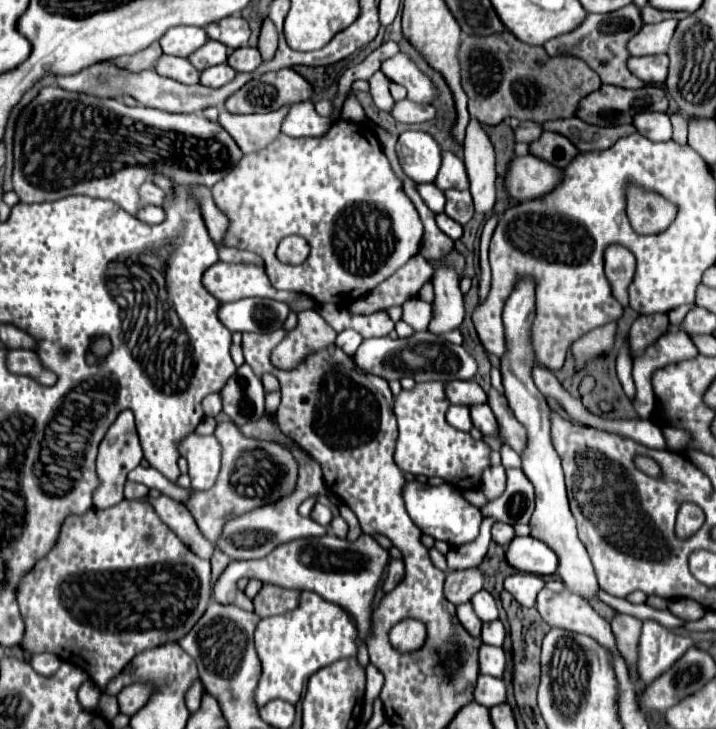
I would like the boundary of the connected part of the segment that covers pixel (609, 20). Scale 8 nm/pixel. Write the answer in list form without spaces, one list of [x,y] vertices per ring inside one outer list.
[[[651,5],[641,7],[641,11],[613,11],[613,13],[605,13],[605,15],[587,15],[587,19],[583,21],[583,25],[567,35],[555,37],[553,41],[547,41],[543,47],[545,51],[553,57],[553,55],[569,55],[569,57],[579,57],[583,59],[599,77],[603,83],[609,85],[617,85],[617,87],[627,87],[627,89],[641,89],[649,83],[633,77],[633,73],[629,73],[627,61],[629,61],[629,51],[625,49],[627,41],[631,41],[631,37],[635,37],[639,33],[639,29],[645,23],[659,23],[665,19],[685,19],[689,17],[689,13],[685,11],[661,11],[655,9]]]

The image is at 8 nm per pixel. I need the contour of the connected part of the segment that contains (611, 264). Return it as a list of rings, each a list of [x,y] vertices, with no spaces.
[[[609,245],[605,249],[605,275],[613,287],[615,299],[625,307],[627,305],[627,285],[635,273],[635,257],[629,249],[621,245]]]

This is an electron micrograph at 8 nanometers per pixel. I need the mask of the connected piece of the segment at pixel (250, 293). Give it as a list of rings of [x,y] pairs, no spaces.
[[[217,261],[215,265],[211,265],[205,275],[203,275],[203,285],[207,287],[207,291],[211,295],[215,295],[221,303],[229,303],[229,301],[237,301],[243,297],[269,297],[269,299],[277,299],[277,301],[285,301],[295,313],[305,311],[305,309],[313,309],[315,301],[311,297],[303,297],[301,293],[285,293],[285,291],[277,291],[273,289],[273,285],[269,283],[269,277],[265,273],[265,267],[259,267],[255,263],[241,263],[241,265],[233,265],[233,263],[223,263]]]

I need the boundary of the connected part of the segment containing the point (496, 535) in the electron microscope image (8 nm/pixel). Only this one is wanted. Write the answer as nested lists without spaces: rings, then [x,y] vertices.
[[[499,521],[493,525],[491,533],[493,533],[493,541],[497,541],[503,547],[507,547],[515,537],[515,529],[509,523],[499,523]]]

